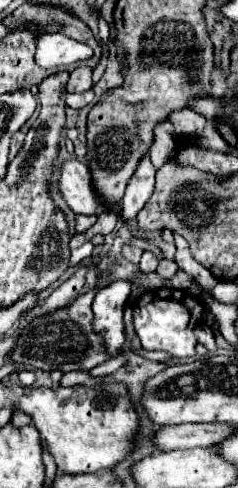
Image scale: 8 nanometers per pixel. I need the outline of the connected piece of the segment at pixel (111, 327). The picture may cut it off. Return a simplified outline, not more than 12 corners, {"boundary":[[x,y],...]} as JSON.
{"boundary":[[132,281],[98,291],[94,331],[114,357],[124,347],[124,305]]}

